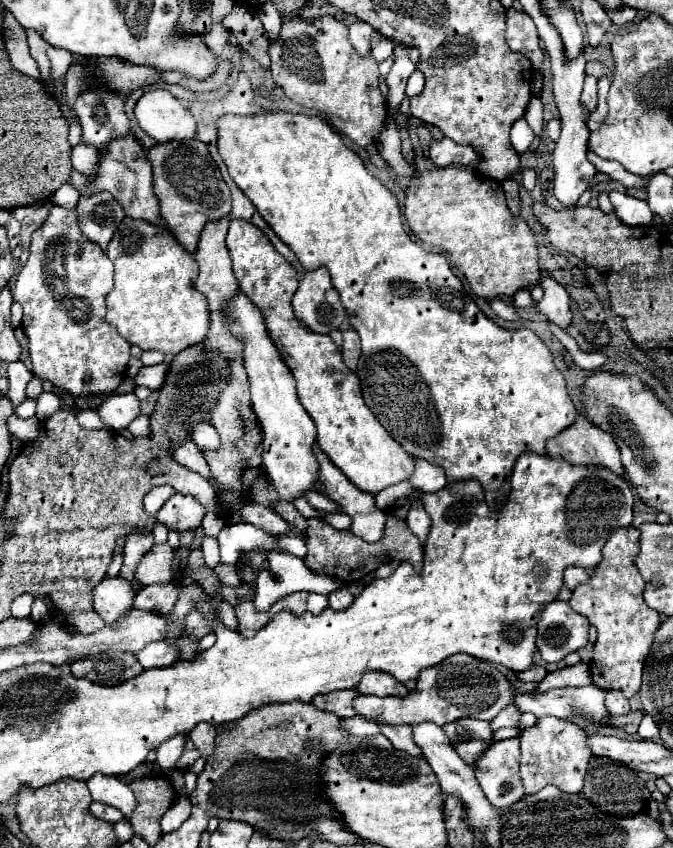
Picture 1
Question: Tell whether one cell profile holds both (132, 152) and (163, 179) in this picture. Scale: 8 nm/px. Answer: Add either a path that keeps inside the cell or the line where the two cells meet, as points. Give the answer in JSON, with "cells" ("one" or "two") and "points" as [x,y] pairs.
{"cells":"two","points":[[146,151],[153,173],[154,195],[158,198],[160,204],[159,214],[164,220],[165,226]]}

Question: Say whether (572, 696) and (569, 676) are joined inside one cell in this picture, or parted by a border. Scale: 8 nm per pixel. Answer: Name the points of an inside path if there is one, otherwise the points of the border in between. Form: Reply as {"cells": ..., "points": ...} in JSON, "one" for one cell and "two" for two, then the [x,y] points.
{"cells":"two","points":[[536,691],[544,692],[553,688],[583,687],[592,683]]}

